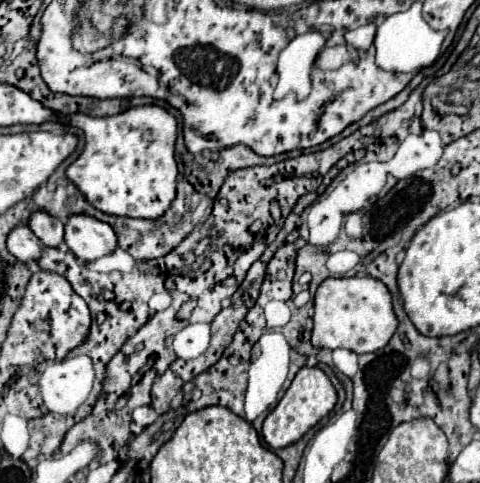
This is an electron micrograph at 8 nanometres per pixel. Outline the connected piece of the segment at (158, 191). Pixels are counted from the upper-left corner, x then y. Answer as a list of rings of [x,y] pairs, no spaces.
[[[134,106],[126,112],[106,118],[92,118],[81,112],[73,114],[70,126],[77,127],[86,136],[86,146],[80,156],[66,170],[68,180],[84,192],[84,198],[100,212],[114,214],[114,216],[128,216],[128,218],[160,218],[172,204],[176,196],[177,176],[179,170],[174,160],[174,144],[178,124],[174,116],[170,116],[160,106]]]

